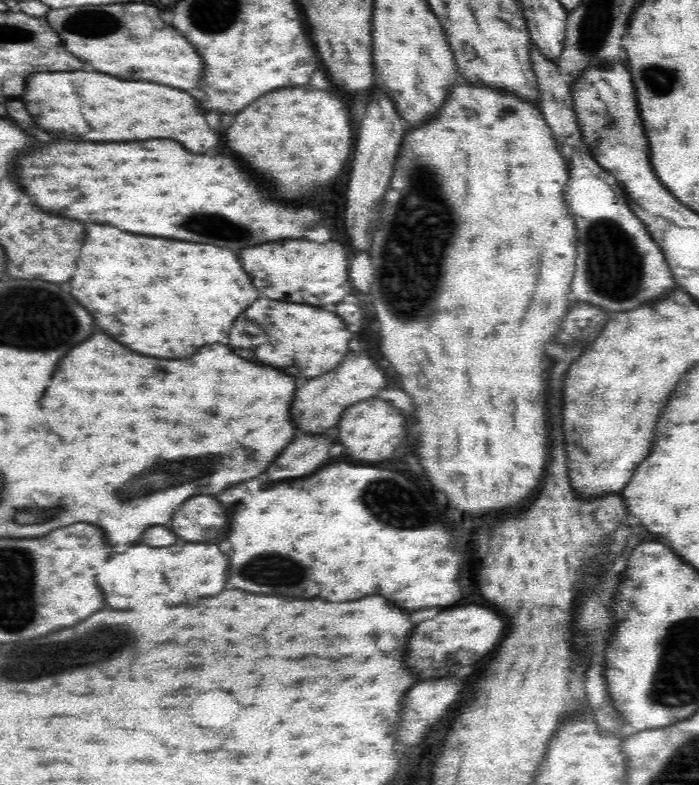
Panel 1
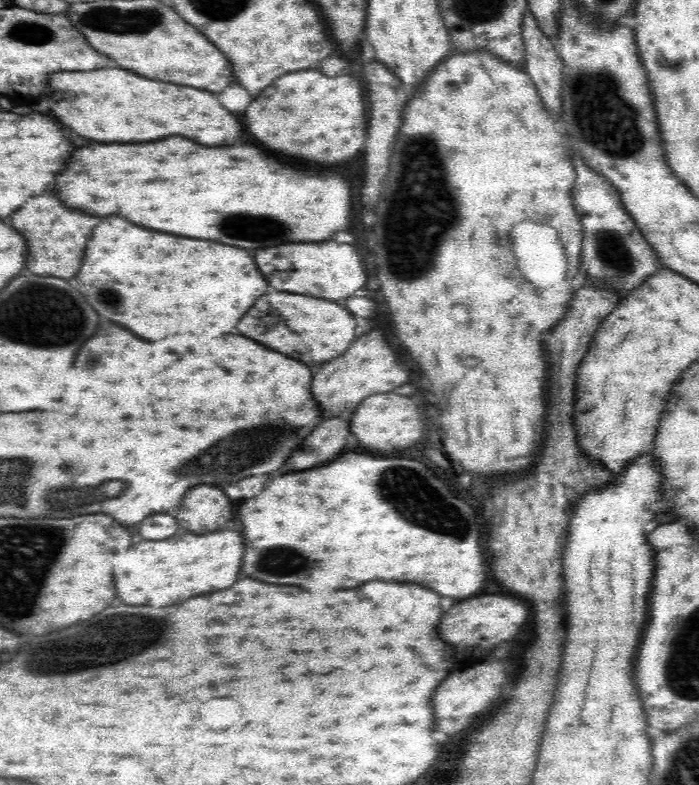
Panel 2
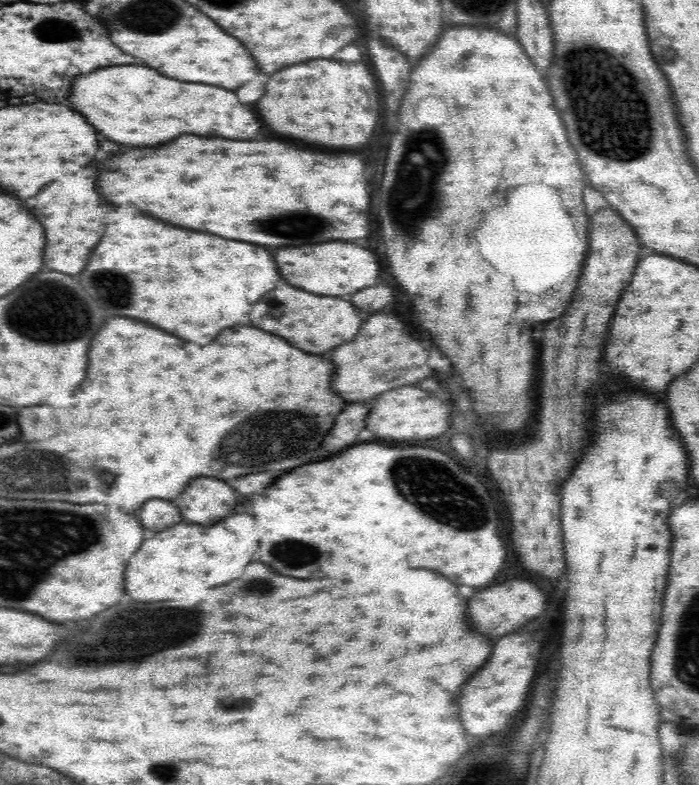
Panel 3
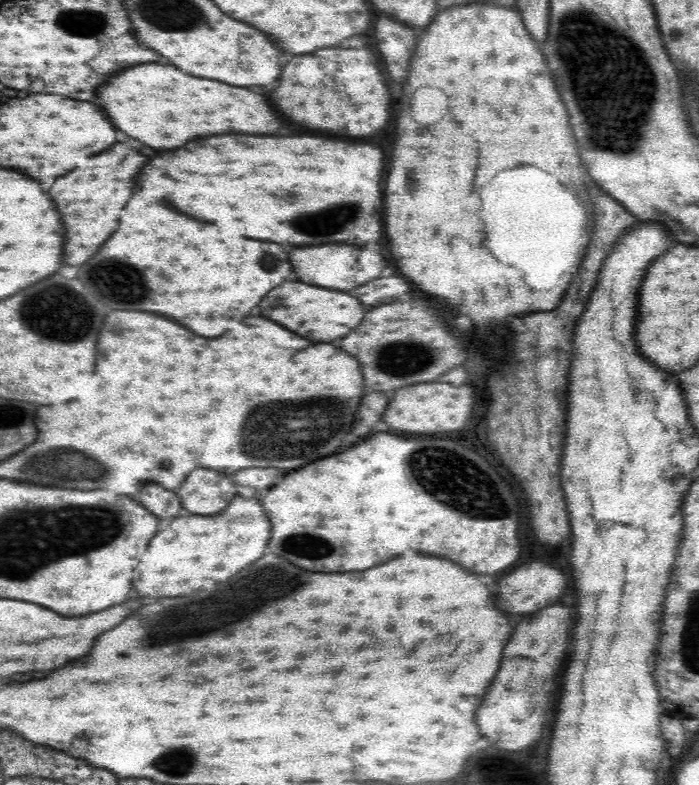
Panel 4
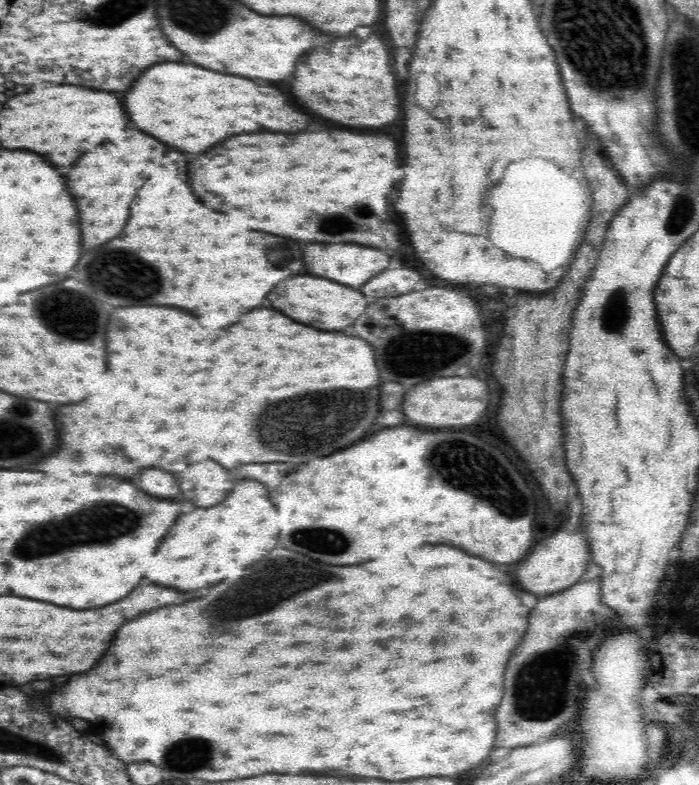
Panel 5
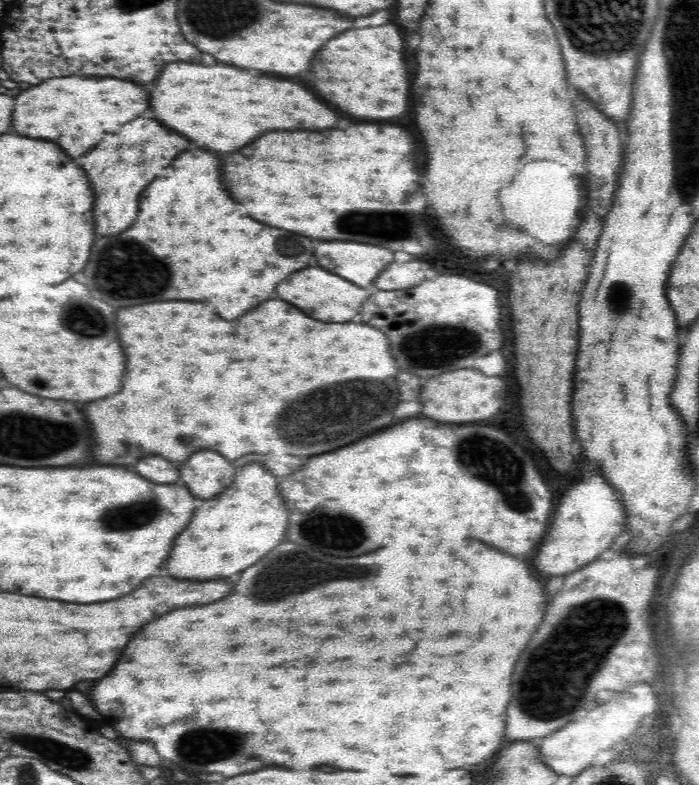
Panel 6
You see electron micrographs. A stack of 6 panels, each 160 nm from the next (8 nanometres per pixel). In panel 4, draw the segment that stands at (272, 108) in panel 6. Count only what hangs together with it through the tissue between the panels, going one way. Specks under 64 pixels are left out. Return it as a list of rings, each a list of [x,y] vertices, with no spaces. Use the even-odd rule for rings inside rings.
[[[146,64],[130,68],[118,76],[114,76],[108,84],[100,88],[100,106],[108,112],[110,120],[116,124],[118,130],[126,132],[130,138],[136,138],[152,148],[176,148],[184,146],[186,142],[202,136],[214,136],[212,132],[222,134],[276,134],[286,124],[282,118],[276,116],[276,112],[270,108],[268,100],[262,94],[250,92],[248,88],[230,86],[224,82],[208,80],[208,78],[196,78],[190,74],[184,74],[182,70],[174,66],[162,66],[162,64]]]

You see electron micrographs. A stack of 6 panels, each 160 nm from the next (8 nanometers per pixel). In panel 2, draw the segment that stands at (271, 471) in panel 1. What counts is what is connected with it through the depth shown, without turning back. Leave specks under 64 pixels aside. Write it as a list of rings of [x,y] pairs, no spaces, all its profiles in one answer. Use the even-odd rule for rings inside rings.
[[[342,417],[324,419],[308,436],[308,440],[304,440],[300,450],[292,454],[288,464],[296,470],[314,468],[326,460],[336,458],[348,444],[353,444],[349,419]]]

